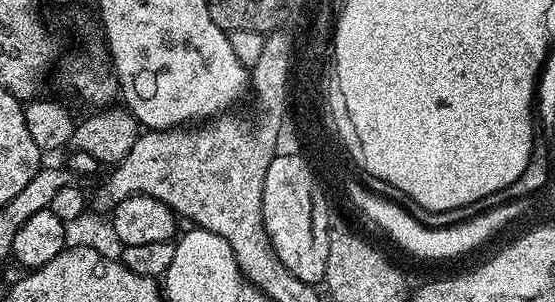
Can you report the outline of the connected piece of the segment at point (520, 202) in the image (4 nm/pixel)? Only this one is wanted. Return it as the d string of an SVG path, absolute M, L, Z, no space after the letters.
M359 188L353 192L355 202L367 210L369 216L373 216L377 222L381 222L387 230L391 230L391 234L409 250L417 252L423 262L430 260L449 260L457 258L463 254L469 253L471 250L485 243L489 238L499 233L503 228L507 227L517 218L525 215L533 204L531 198L518 198L513 202L504 201L501 205L483 213L476 214L474 217L465 222L457 222L453 225L442 226L441 229L429 229L428 226L417 224L408 213L405 213L399 206L395 206L392 202L381 200L379 196L375 196L367 188Z

